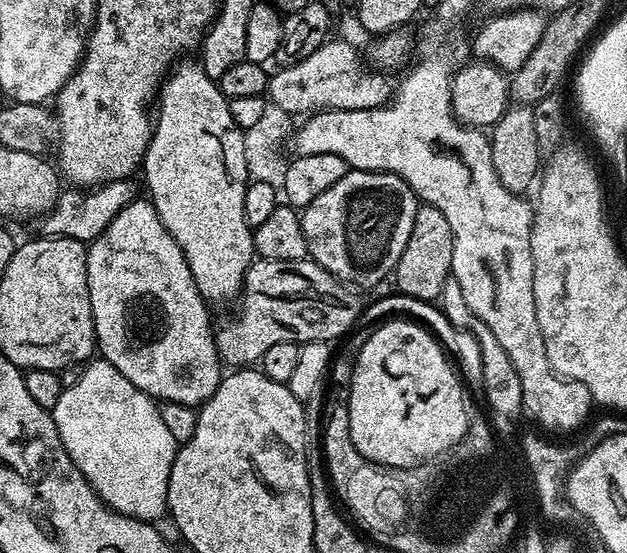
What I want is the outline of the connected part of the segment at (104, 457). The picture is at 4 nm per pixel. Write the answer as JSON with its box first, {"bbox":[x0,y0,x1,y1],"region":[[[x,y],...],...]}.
{"bbox":[50,358,178,522],"region":[[[96,358],[85,367],[82,378],[78,378],[74,386],[62,390],[58,402],[50,411],[66,454],[70,454],[74,466],[78,466],[86,482],[90,482],[104,504],[135,520],[156,522],[160,515],[163,517],[167,513],[170,466],[174,466],[178,445],[170,435],[170,429],[162,422],[157,401],[138,390],[138,386],[128,381],[119,370],[114,370],[110,362]]]}

